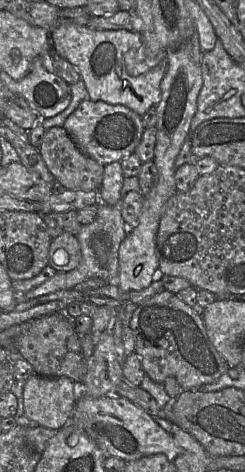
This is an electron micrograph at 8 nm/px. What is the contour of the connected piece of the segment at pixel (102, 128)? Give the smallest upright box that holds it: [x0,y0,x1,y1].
[63,99,143,166]

